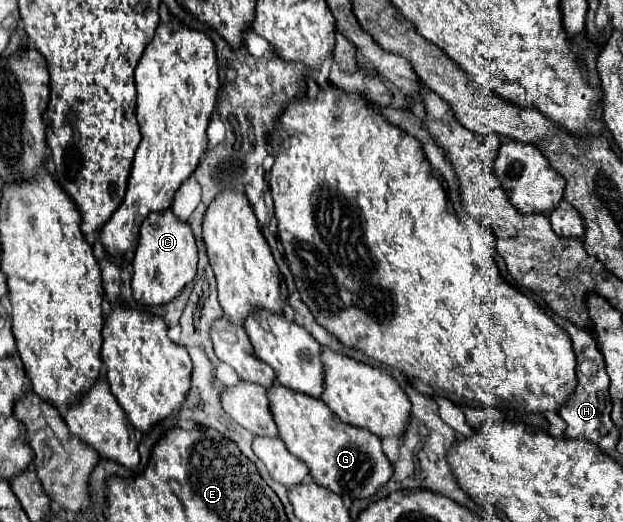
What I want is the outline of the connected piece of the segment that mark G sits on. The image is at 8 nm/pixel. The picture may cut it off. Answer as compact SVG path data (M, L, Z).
M274 382L268 388L268 400L278 426L278 436L294 456L306 462L316 484L340 496L370 498L392 476L392 464L382 452L380 438L366 428L342 422L320 398L312 398Z

